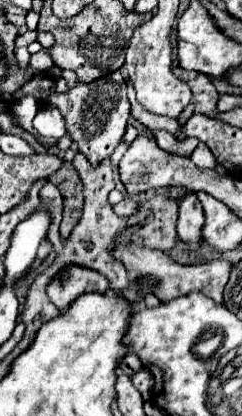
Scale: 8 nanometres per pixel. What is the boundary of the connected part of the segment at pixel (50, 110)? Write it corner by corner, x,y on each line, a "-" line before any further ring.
44,105
38,109
38,115
34,117
34,129
44,137
64,137
66,125
62,125
62,113
54,109
52,105

